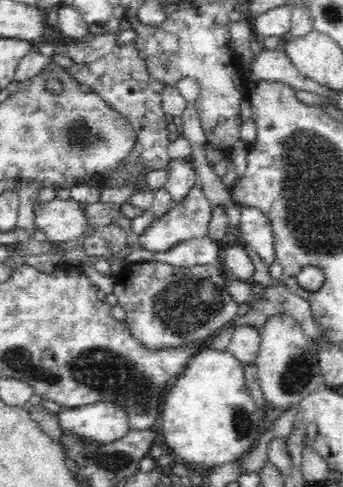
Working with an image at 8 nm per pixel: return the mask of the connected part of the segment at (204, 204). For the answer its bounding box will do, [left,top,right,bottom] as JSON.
[137,183,211,254]

